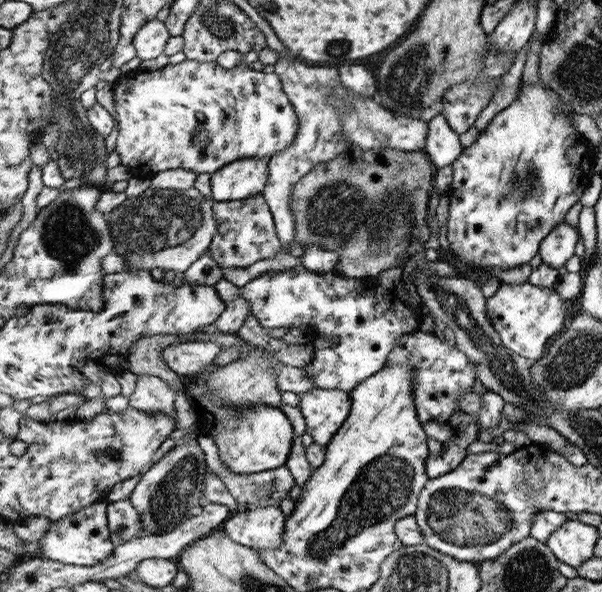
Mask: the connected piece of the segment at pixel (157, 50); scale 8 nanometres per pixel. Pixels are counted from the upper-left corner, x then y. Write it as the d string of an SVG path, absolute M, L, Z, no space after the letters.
M156 17L147 21L142 25L134 41L139 59L147 61L147 59L159 57L164 53L164 47L170 37L164 22Z

